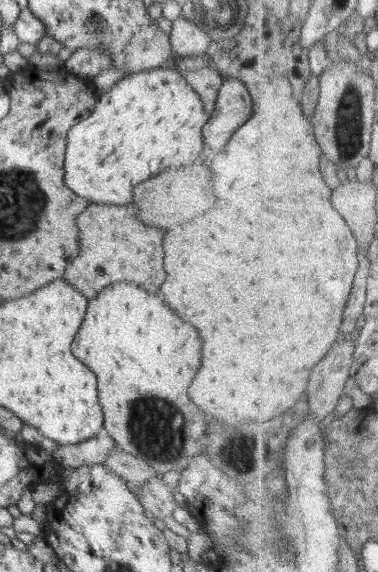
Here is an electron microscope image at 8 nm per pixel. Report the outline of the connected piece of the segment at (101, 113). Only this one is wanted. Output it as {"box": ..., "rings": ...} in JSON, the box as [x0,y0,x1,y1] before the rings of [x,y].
{"box":[64,68,210,205],"rings":[[[171,68],[167,69],[151,69],[142,70],[141,73],[129,74],[127,77],[115,83],[107,92],[102,92],[98,95],[98,101],[94,103],[94,109],[89,117],[77,122],[73,128],[67,133],[67,148],[65,149],[64,159],[64,182],[71,191],[75,191],[77,195],[85,197],[91,201],[90,204],[112,204],[112,205],[125,205],[133,201],[133,187],[143,183],[145,179],[161,173],[163,169],[167,169],[169,165],[187,165],[191,161],[195,161],[201,151],[203,151],[203,139],[201,139],[201,129],[207,123],[210,115],[205,111],[201,97],[191,89],[191,85],[186,82],[186,79],[180,72],[174,71]]]}

